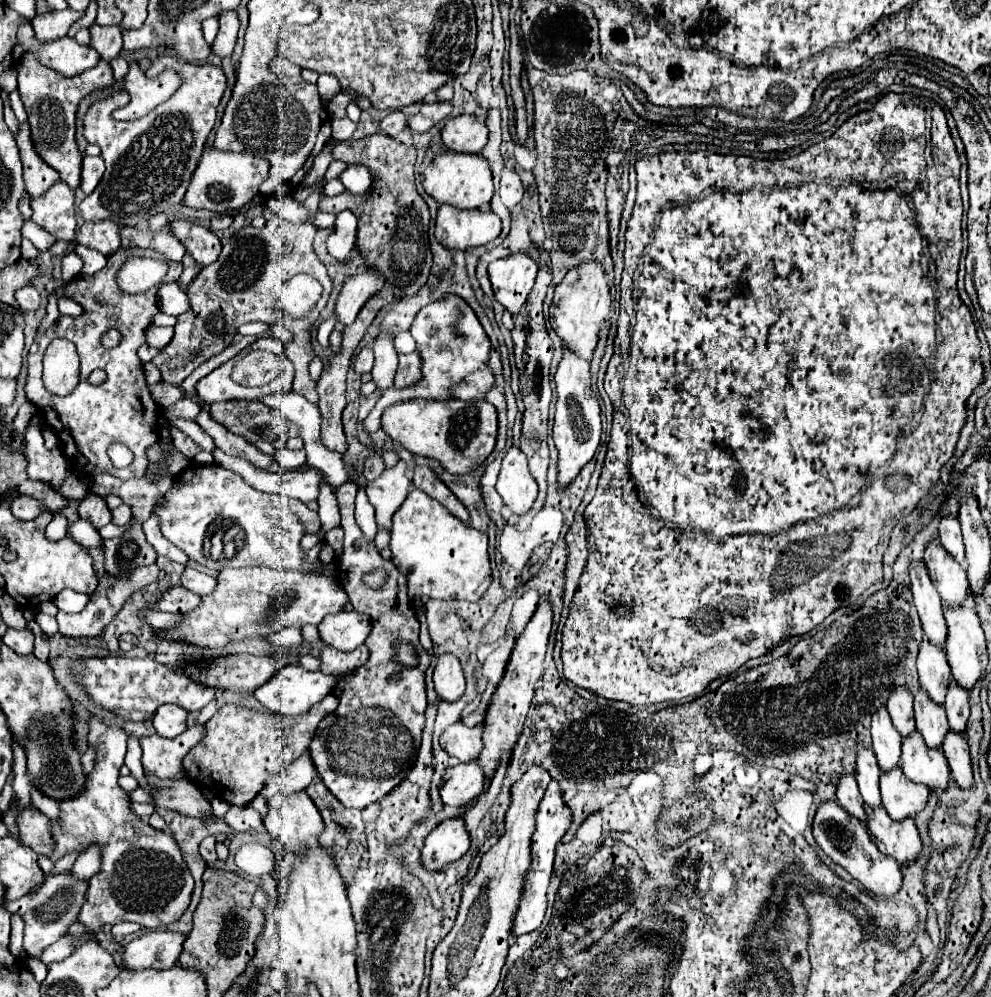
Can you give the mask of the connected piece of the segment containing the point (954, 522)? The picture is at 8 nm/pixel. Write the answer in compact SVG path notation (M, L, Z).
M943 516L941 524L939 524L939 542L943 544L943 548L955 558L955 560L963 560L965 558L965 548L963 548L963 536L961 536L961 528L959 528L959 520L957 516Z

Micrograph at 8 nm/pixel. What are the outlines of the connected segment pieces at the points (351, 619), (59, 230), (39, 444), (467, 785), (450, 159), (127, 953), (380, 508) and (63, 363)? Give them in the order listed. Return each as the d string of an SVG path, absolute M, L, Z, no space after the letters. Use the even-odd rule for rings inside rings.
M343 610L337 614L325 616L323 622L317 626L317 630L325 644L341 652L351 652L357 646L361 646L369 636L371 618L355 610Z
M61 180L55 182L43 196L31 200L33 208L33 222L51 232L57 240L75 240L75 192L63 184Z
M33 422L27 424L25 440L27 440L25 458L29 462L27 474L31 476L31 480L43 480L43 482L59 488L59 484L63 482L63 476L69 476L69 464L67 464L67 458L63 456L63 452L47 450L43 446L41 428Z
M475 762L449 766L443 774L443 786L439 788L439 796L445 806L461 808L469 804L483 792L483 772Z
M443 152L423 172L423 188L437 204L449 204L455 208L481 208L493 198L493 178L489 164L479 154Z
M147 932L123 948L119 968L131 972L141 972L147 968L173 968L179 960L185 938L187 936L175 932Z
M399 460L393 468L385 468L383 474L367 484L367 498L375 508L377 526L391 528L391 516L403 504L409 492L409 480L405 476L405 462Z
M57 338L45 352L43 358L43 384L55 395L70 394L79 383L79 356L75 344Z

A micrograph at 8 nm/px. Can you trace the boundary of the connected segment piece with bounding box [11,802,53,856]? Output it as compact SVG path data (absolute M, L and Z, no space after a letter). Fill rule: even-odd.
M11 802L11 808L19 810L17 816L17 828L19 828L19 840L29 846L37 854L51 856L51 832L47 832L49 818L39 812L37 808L21 808L17 802Z

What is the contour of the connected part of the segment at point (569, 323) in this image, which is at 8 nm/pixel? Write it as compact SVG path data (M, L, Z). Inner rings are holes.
M595 262L581 264L579 268L567 272L565 280L555 288L555 296L549 308L549 322L571 352L591 360L595 346L599 342L599 330L605 326L609 306L611 306L611 294L601 264Z

